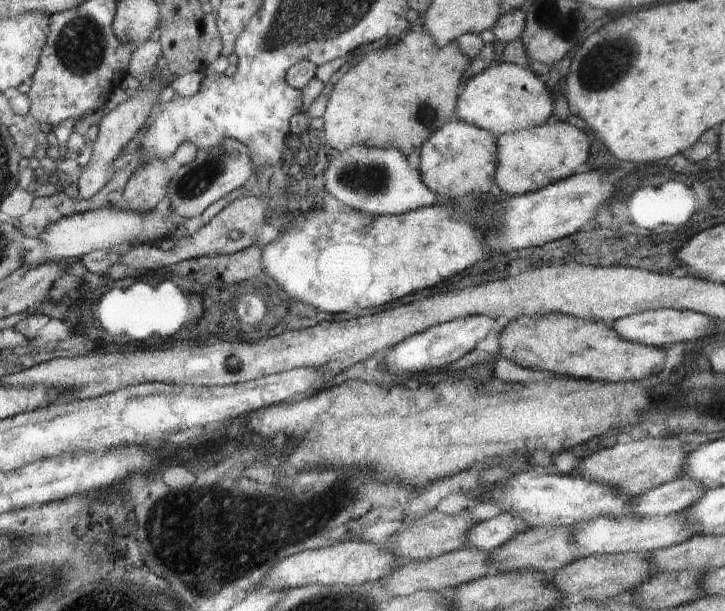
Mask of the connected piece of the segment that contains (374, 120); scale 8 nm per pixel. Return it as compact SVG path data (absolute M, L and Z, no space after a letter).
M407 30L407 32L400 38L397 45L392 45L388 43L385 48L379 48L372 50L364 56L364 59L360 64L356 64L353 68L350 68L340 80L337 81L337 84L334 86L329 86L327 89L328 102L326 110L322 117L324 117L324 134L325 141L330 144L332 148L336 148L340 152L345 151L351 146L367 146L370 148L377 149L396 149L400 151L403 155L410 156L410 154L420 154L421 146L423 142L432 134L432 132L440 130L446 123L448 123L450 118L454 116L454 113L457 112L457 100L464 86L463 72L466 70L466 67L469 65L469 60L463 52L460 52L457 42L451 42L449 45L439 47L434 40L434 37L428 31L422 32L413 32Z

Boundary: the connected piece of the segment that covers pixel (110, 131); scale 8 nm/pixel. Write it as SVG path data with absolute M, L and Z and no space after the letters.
M141 86L136 92L128 91L127 95L129 97L126 101L114 107L114 110L108 111L108 114L100 121L98 136L93 142L92 155L76 182L80 199L92 198L110 180L110 174L116 172L116 170L112 170L116 156L138 134L138 130L146 124L148 116L151 116L150 112L152 112L152 102L156 98L156 90L150 90L150 88L146 90Z

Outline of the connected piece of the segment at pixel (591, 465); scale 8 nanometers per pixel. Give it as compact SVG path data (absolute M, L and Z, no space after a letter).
M647 437L625 444L617 443L600 452L594 452L590 458L580 461L579 475L612 485L621 493L637 496L682 477L685 474L689 454L690 452L685 451L685 444L681 438Z

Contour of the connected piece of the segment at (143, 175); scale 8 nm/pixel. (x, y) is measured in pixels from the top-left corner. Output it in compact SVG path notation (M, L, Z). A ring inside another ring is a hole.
M148 161L128 179L118 207L139 213L148 213L167 196L168 162Z

